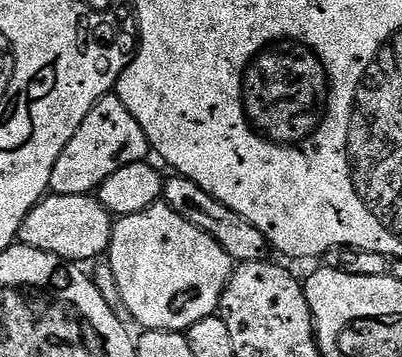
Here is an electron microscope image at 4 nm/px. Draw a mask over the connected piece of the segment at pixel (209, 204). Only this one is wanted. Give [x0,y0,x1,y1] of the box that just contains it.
[163,175,267,263]

